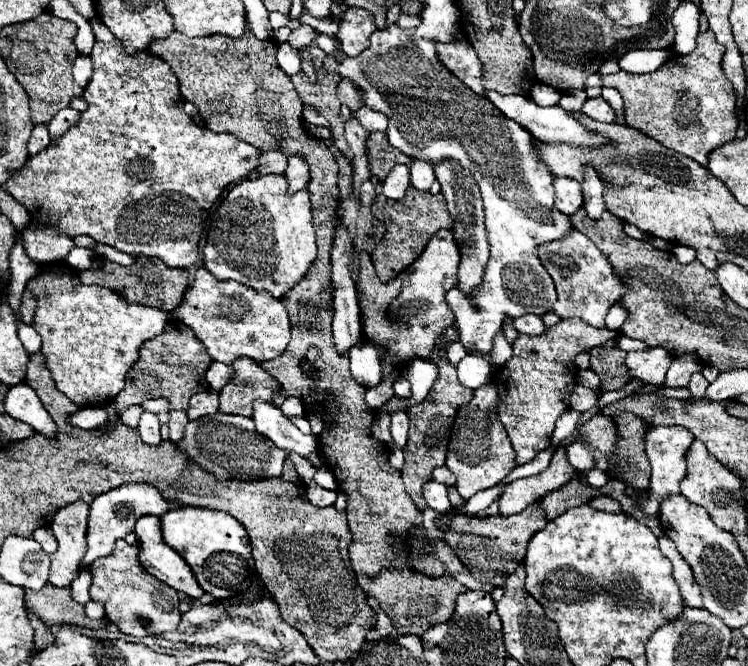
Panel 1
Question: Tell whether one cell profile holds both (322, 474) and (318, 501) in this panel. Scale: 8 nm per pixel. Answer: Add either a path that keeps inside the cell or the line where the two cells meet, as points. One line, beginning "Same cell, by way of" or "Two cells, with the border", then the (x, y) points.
Two cells, with the border (314, 479), (321, 487), (337, 492)

